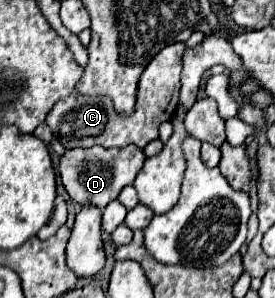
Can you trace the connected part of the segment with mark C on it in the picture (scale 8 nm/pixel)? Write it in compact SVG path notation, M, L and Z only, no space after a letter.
M174 43L154 55L152 63L146 65L138 91L136 91L136 105L130 115L116 113L112 99L108 97L84 97L84 95L68 95L60 99L52 111L46 115L46 123L52 129L54 137L66 147L126 147L136 145L144 149L146 143L158 139L158 125L168 117L168 105L174 105L174 95L180 89L180 71L182 71L182 51L184 43Z

